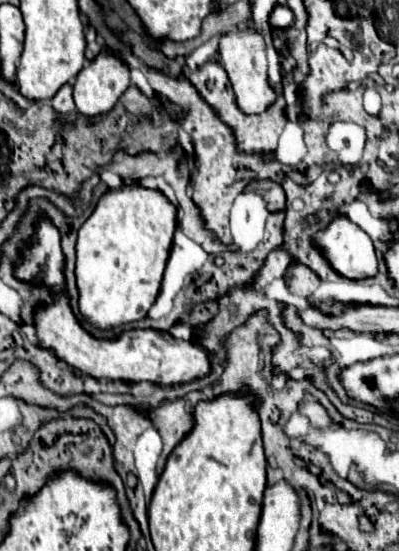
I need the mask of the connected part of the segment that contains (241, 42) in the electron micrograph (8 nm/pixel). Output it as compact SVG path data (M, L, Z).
M253 29L231 31L223 37L219 37L219 61L231 81L231 87L235 93L235 105L245 115L263 113L265 109L269 109L273 105L273 101L277 97L267 79L267 53L265 51L267 51L267 45L265 45L263 35L255 33Z

